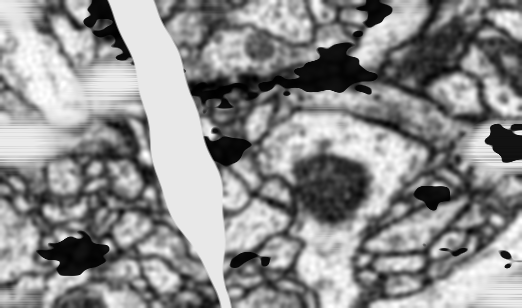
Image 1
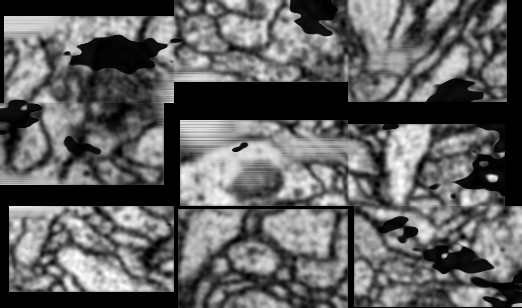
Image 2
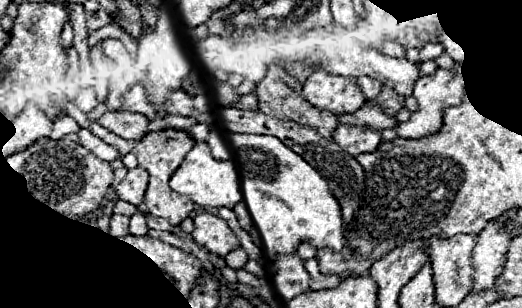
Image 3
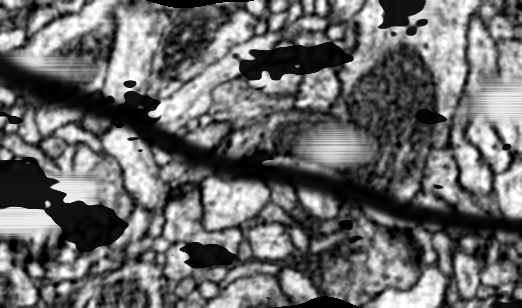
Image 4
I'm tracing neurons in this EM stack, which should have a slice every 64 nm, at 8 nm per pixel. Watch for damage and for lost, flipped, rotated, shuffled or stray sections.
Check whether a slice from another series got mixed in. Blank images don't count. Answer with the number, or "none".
none

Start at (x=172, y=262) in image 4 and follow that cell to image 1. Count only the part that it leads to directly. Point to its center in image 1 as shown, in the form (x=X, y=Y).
(x=165, y=281)

